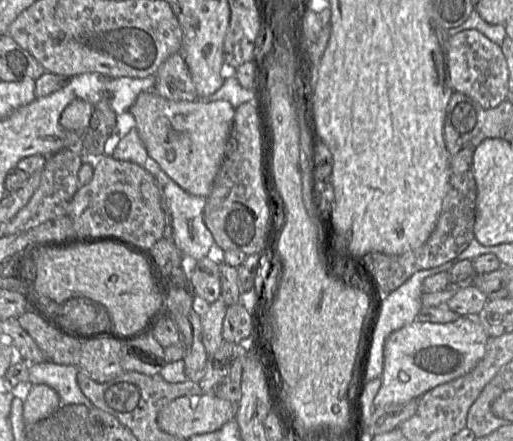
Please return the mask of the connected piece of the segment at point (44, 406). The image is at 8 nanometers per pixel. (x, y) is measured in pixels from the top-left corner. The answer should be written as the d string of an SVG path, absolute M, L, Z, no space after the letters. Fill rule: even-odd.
M33 384L26 400L23 401L25 425L48 417L59 407L60 399L54 389L45 384Z

